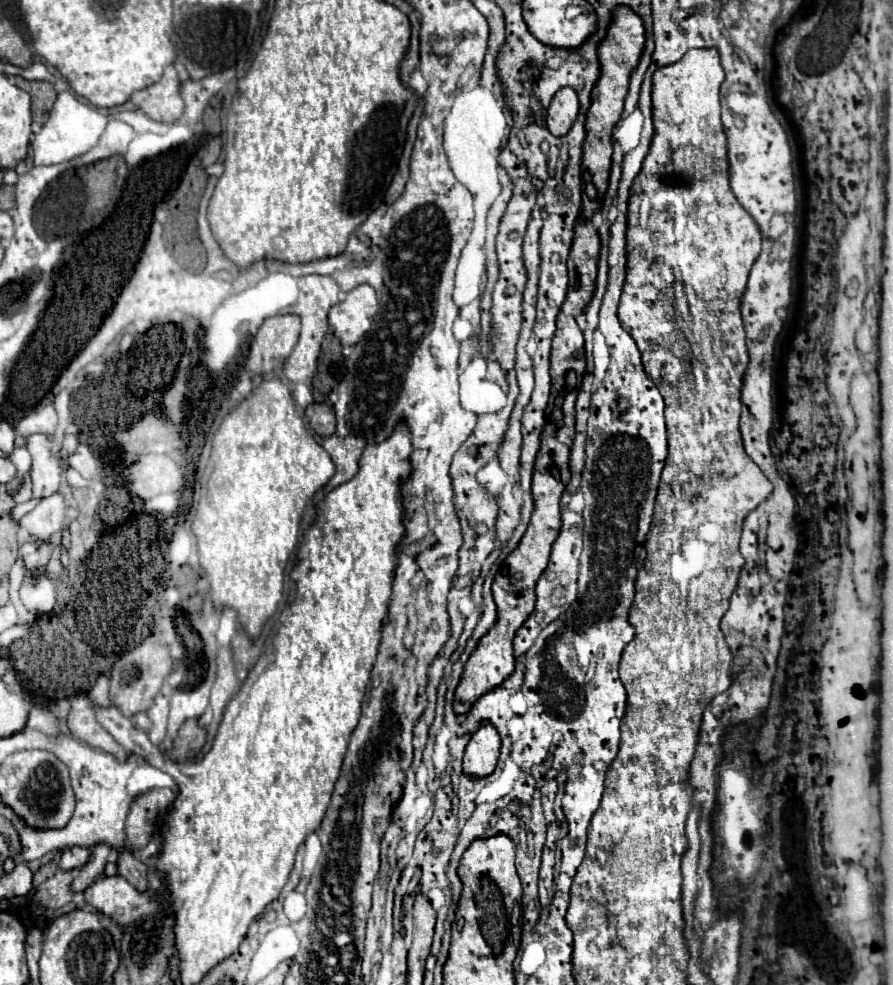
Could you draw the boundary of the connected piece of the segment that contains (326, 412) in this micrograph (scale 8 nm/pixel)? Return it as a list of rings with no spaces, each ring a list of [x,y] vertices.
[[[311,403],[305,415],[309,419],[309,427],[317,435],[329,437],[335,433],[335,411],[327,403]]]

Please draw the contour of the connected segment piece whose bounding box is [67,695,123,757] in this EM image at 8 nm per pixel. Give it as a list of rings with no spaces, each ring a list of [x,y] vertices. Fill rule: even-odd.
[[[75,695],[69,701],[71,701],[71,713],[67,717],[67,725],[71,733],[77,739],[83,739],[85,743],[99,747],[113,757],[123,757],[123,749],[119,749],[119,743],[97,723],[87,697]]]

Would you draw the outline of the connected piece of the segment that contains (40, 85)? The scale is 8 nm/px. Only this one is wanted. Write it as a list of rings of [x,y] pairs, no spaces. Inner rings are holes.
[[[17,77],[17,85],[23,87],[31,95],[31,113],[33,121],[43,125],[49,117],[49,111],[57,99],[57,91],[53,89],[53,83],[49,81],[27,81]]]

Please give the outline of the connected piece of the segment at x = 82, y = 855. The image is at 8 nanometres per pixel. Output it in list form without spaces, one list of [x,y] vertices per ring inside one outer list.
[[[69,847],[61,853],[61,861],[59,861],[59,867],[63,871],[71,871],[71,869],[81,869],[87,861],[89,861],[89,855],[91,851],[89,849],[83,849],[83,847]]]

